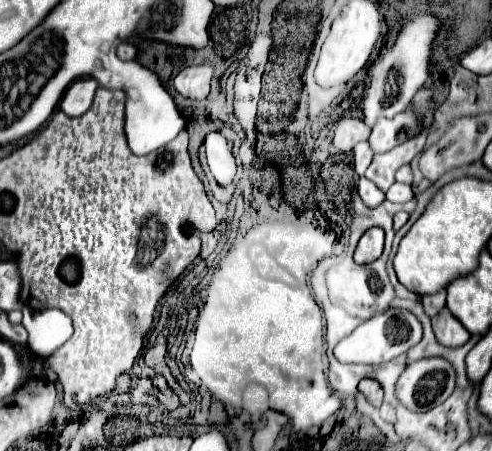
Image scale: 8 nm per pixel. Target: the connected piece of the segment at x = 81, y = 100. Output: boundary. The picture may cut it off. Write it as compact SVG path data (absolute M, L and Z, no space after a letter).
M94 78L72 82L68 86L62 102L60 102L62 112L66 112L68 116L82 116L90 108L90 104L92 104L96 86L98 86L98 82Z

